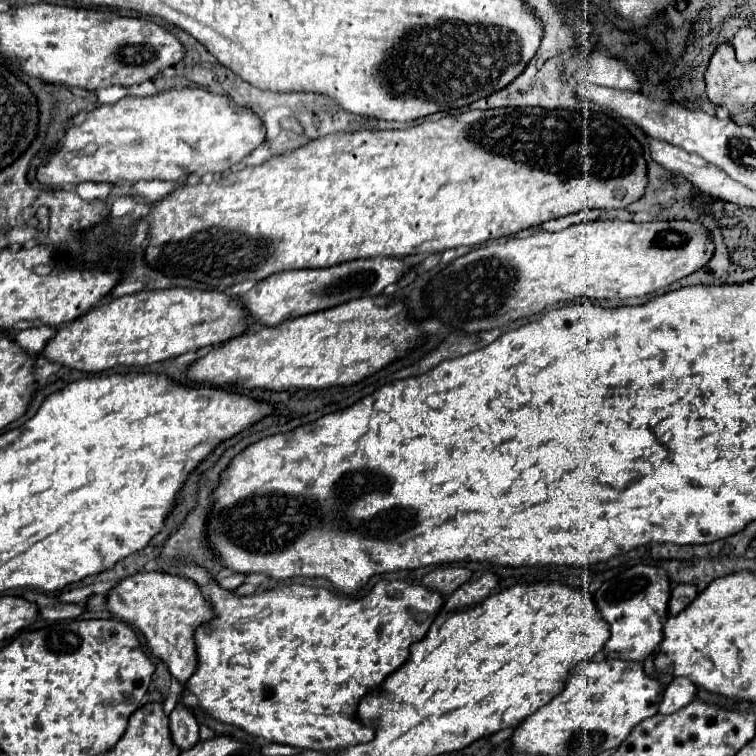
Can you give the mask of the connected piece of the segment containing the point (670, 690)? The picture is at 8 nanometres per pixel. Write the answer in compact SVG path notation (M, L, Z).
M675 678L665 690L659 712L661 714L673 714L679 708L687 706L695 698L695 694L697 694L697 688L693 688L685 678Z

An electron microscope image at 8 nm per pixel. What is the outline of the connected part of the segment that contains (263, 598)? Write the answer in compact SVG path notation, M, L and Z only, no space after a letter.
M183 558L177 560L175 572L195 580L199 586L211 584L211 602L217 614L217 618L197 628L195 642L197 656L201 652L201 662L185 684L187 692L197 696L199 708L219 722L239 726L269 742L323 752L373 740L375 728L363 726L357 720L359 700L371 690L379 690L383 680L407 662L409 646L423 640L445 602L439 592L401 580L381 580L363 600L341 598L327 588L309 588L301 584L281 586L253 596L235 596L221 588L211 578L209 570Z

